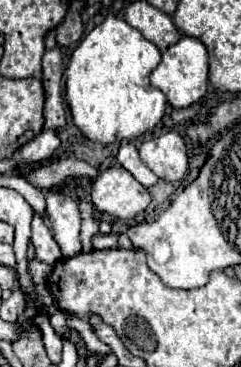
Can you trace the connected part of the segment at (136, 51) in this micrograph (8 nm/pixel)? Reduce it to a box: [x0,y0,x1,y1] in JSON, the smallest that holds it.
[64,16,166,144]

